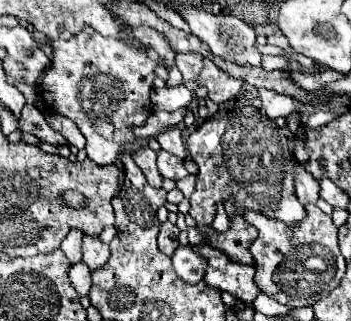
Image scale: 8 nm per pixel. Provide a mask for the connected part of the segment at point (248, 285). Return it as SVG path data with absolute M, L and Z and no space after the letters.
M197 244L193 246L193 250L201 252L201 256L205 256L205 262L209 264L203 276L205 284L217 290L227 290L229 294L241 298L245 304L251 304L261 294L261 290L253 284L253 266L229 262L225 254L207 244Z

